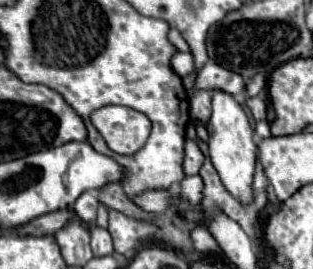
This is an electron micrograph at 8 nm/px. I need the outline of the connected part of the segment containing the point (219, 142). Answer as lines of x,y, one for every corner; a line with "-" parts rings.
212,90
212,116
206,124
210,140
210,158
214,168
220,174
222,184
226,190
238,198
242,204
248,204
252,200
252,176
254,176
254,164
256,164
256,142
254,132
248,124
248,116
242,110
242,106
234,100
232,94
224,90

